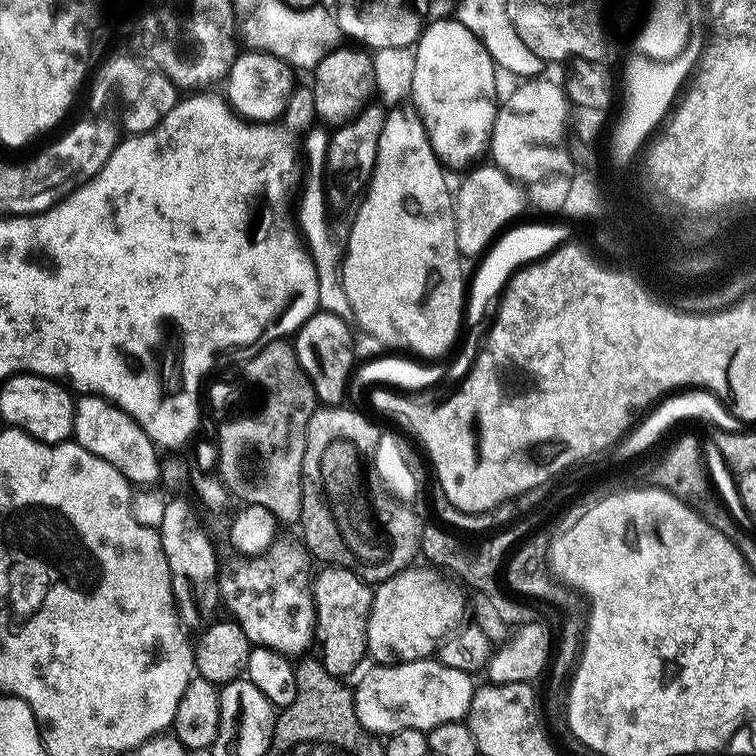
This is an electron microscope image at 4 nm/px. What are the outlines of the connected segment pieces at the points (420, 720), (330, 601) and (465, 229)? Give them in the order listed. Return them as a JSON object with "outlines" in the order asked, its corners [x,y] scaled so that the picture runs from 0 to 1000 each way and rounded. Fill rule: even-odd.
{"outlines":[[[[579,870],[492,881],[468,905],[474,955],[493,974],[512,976],[520,968],[553,966],[565,970],[574,960],[585,960],[585,955],[614,952],[624,927],[624,899],[620,890],[590,881]]],[[[425,750],[421,757],[421,847],[429,851],[426,877],[437,893],[460,893],[487,868],[487,819],[492,807],[493,779],[456,751]]],[[[630,220],[601,254],[603,276],[603,313],[610,340],[634,340],[647,329],[652,319],[681,292],[681,286],[696,275],[696,262],[681,239],[677,239],[663,222]]]]}

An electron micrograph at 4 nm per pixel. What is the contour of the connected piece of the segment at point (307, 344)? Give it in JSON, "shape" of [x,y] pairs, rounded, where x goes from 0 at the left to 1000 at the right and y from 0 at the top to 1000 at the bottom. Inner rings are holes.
{"shape":[[[419,410],[409,423],[389,440],[389,454],[397,483],[410,500],[418,517],[418,528],[429,537],[450,537],[463,515],[463,504],[472,485],[471,460],[466,456],[468,434],[447,415]]]}

